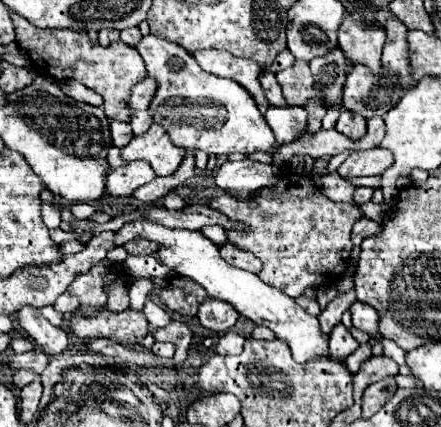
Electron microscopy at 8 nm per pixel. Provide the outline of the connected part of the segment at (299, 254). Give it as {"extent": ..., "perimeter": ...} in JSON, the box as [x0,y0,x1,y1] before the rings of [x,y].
{"extent":[209,174,363,298],"perimeter":[[[299,174],[281,176],[275,184],[271,184],[269,188],[259,188],[247,200],[237,200],[229,194],[221,194],[221,196],[217,196],[209,202],[209,208],[221,212],[223,216],[227,216],[233,222],[243,224],[247,228],[247,230],[229,230],[227,228],[225,234],[227,234],[229,242],[233,242],[237,248],[249,250],[251,254],[255,254],[263,262],[263,268],[261,268],[261,272],[257,272],[257,276],[265,284],[285,292],[291,298],[303,296],[303,292],[307,288],[331,286],[341,278],[341,274],[347,268],[349,252],[353,248],[353,244],[351,244],[351,226],[353,226],[355,220],[359,220],[363,216],[359,206],[339,204],[339,202],[329,200],[315,186],[313,178],[305,178],[305,176],[299,176]]]}

